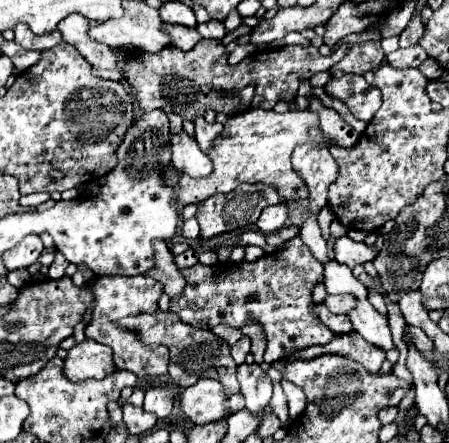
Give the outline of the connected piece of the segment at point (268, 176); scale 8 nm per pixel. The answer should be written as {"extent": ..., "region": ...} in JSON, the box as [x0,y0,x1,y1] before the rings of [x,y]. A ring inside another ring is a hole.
{"extent":[178,109,318,205],"region":[[[250,109],[240,115],[232,115],[224,123],[224,131],[220,133],[220,141],[212,147],[212,153],[208,153],[214,171],[208,177],[192,179],[188,173],[178,171],[178,203],[184,205],[198,205],[204,199],[216,195],[216,193],[228,193],[236,189],[240,183],[264,183],[272,185],[276,193],[284,199],[306,199],[308,189],[304,187],[304,181],[296,175],[290,163],[290,155],[294,147],[308,137],[310,129],[318,129],[318,115],[312,111],[286,111],[286,113],[274,113],[264,109]]]}

